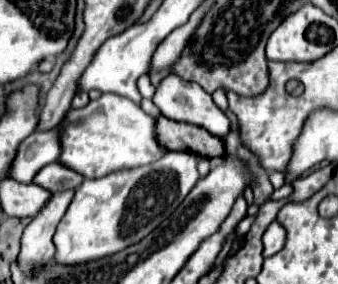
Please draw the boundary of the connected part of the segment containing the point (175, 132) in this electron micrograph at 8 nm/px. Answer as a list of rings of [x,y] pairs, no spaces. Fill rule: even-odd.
[[[157,116],[155,134],[167,150],[189,150],[207,158],[225,156],[223,142],[201,126],[189,126],[185,122],[173,122],[165,116]]]

